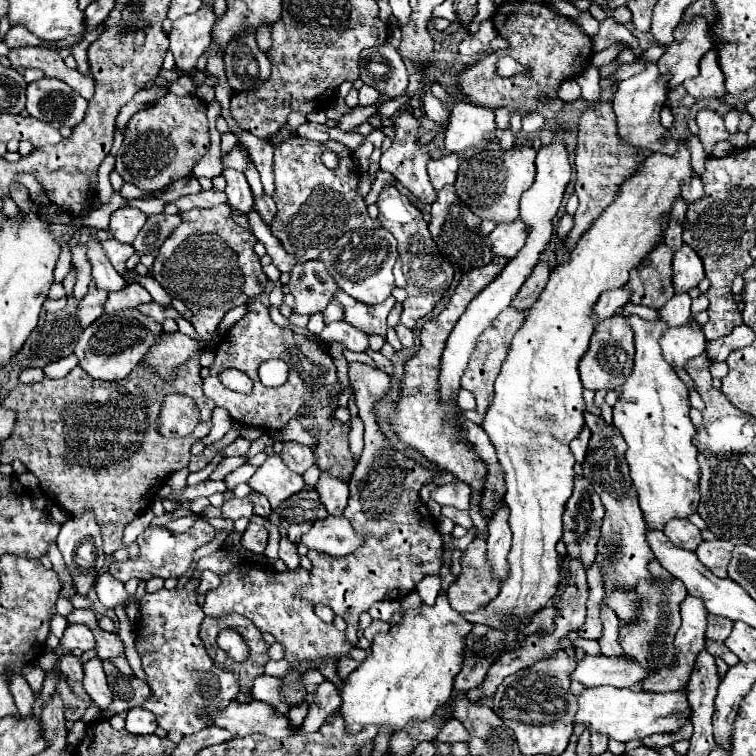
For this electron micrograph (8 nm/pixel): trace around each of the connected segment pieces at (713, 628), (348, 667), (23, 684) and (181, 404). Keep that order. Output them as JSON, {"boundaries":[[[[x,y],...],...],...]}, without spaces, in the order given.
{"boundaries":[[[[709,614],[709,624],[707,624],[707,638],[709,640],[725,640],[733,628],[733,622],[721,620],[719,616]]],[[[353,648],[353,656],[347,656],[345,660],[339,660],[337,662],[337,676],[339,676],[339,680],[345,680],[363,662],[363,656],[367,656],[365,650]]],[[[13,676],[13,680],[9,680],[9,688],[11,688],[11,694],[15,698],[15,704],[17,704],[17,710],[23,718],[31,716],[33,712],[33,702],[35,702],[35,694],[31,692],[27,680],[23,676]]],[[[169,394],[159,416],[159,432],[165,438],[179,438],[193,432],[199,422],[199,412],[189,396]]]]}

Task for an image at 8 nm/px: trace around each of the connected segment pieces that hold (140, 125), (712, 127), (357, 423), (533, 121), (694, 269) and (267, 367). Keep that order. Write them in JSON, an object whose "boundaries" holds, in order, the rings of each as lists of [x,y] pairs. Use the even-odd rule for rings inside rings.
{"boundaries":[[[[167,92],[159,102],[131,116],[125,128],[125,140],[117,154],[115,170],[125,182],[155,192],[167,190],[173,182],[191,174],[193,166],[209,152],[207,106],[197,96],[175,96]]],[[[709,108],[699,110],[695,120],[697,120],[697,126],[699,126],[699,138],[701,138],[707,154],[713,152],[713,146],[717,142],[731,138],[727,134],[725,126],[723,126],[723,118],[715,110],[709,110]]],[[[355,416],[355,418],[351,420],[349,444],[351,444],[353,460],[357,462],[357,460],[359,460],[359,456],[361,456],[361,450],[363,450],[363,424],[361,424],[361,418],[359,418],[359,416]]],[[[530,112],[522,118],[522,130],[532,132],[543,129],[545,119],[538,112]]],[[[683,244],[683,248],[679,252],[675,252],[675,256],[673,256],[675,294],[689,292],[691,288],[699,286],[699,282],[703,278],[705,278],[705,272],[703,272],[701,258],[687,244]]],[[[267,360],[263,362],[263,366],[259,368],[259,378],[265,386],[281,386],[287,380],[287,364],[281,360]]]]}

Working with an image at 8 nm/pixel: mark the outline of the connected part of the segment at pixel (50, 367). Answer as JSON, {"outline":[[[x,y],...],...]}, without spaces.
{"outline":[[[71,354],[57,362],[48,364],[43,368],[43,371],[47,378],[59,379],[65,377],[77,365],[77,357],[75,354]]]}

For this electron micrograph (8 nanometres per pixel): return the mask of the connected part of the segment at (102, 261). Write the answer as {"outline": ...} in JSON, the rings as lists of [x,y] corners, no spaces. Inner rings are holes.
{"outline":[[[93,230],[91,238],[93,240],[87,242],[87,246],[89,246],[87,258],[89,258],[91,266],[93,266],[93,280],[95,280],[97,288],[107,290],[107,292],[121,292],[127,286],[125,278],[121,278],[117,274],[117,270],[105,258],[105,252],[101,252],[101,244],[99,244],[99,238],[97,238],[95,230]]]}

